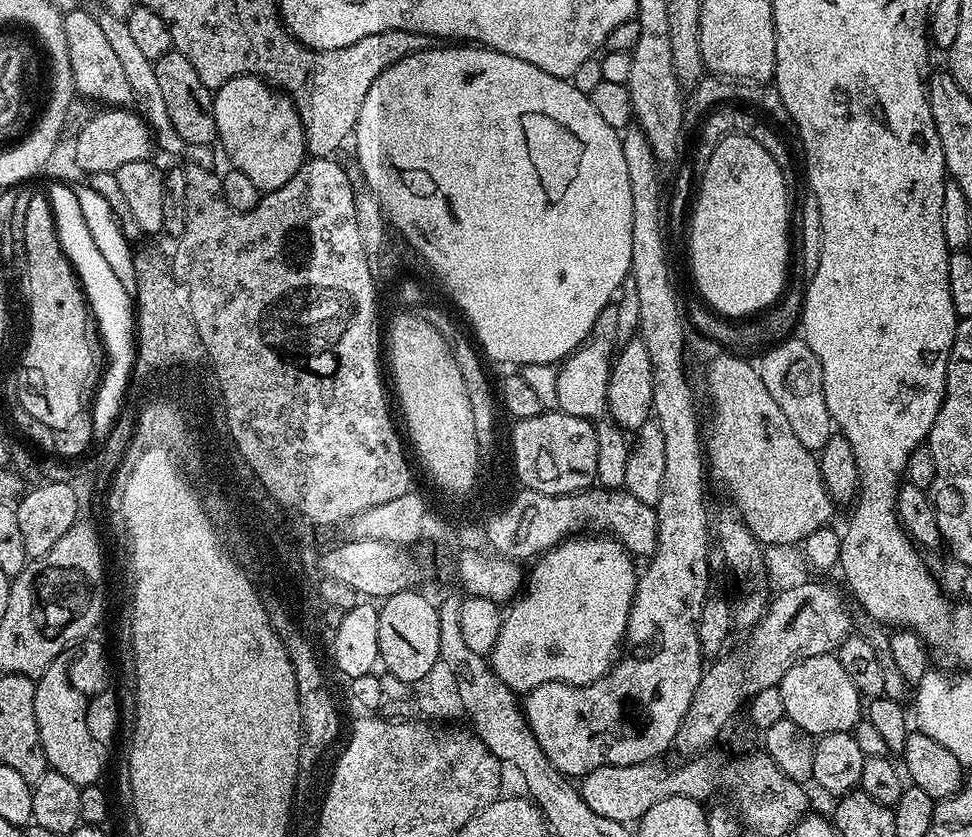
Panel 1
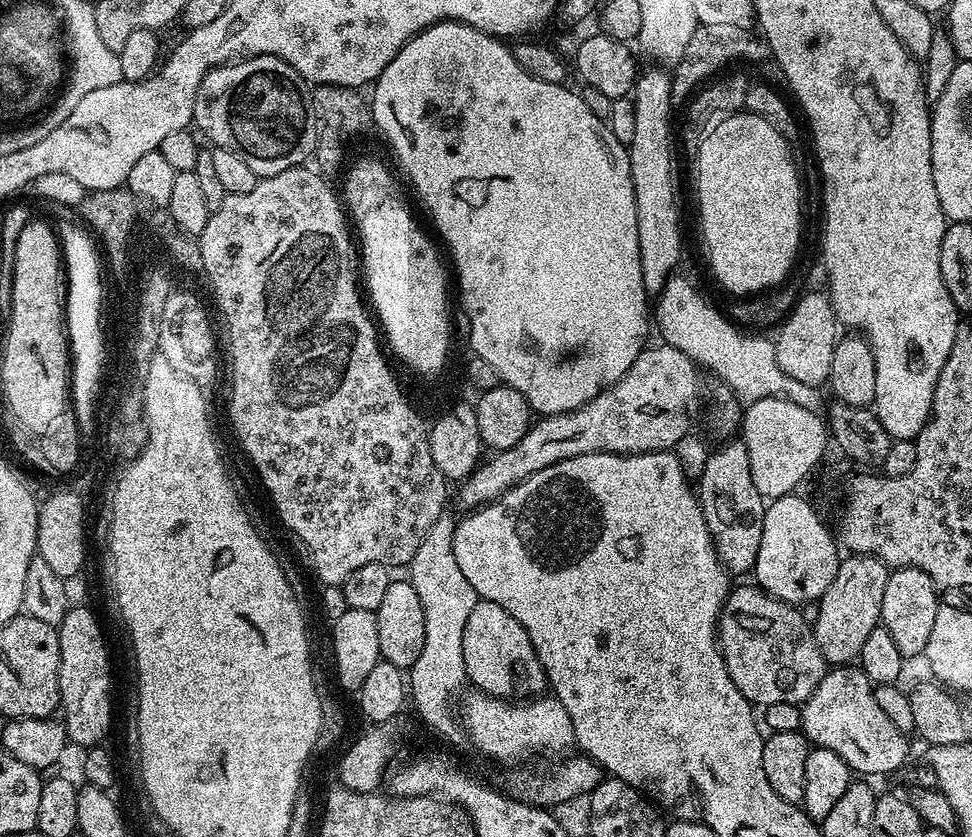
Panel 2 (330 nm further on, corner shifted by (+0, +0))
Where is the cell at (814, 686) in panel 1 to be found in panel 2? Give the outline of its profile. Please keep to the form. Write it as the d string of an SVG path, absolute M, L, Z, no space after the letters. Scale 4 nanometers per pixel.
M836 666L831 670L825 671L822 682L818 682L818 686L814 690L814 694L810 694L808 701L802 705L800 709L802 714L802 722L800 727L805 736L808 737L809 741L817 748L825 748L826 750L834 750L834 754L838 754L838 758L842 758L852 769L853 773L862 775L864 778L872 778L868 776L884 776L887 772L896 772L904 763L908 760L908 740L909 737L902 730L898 730L898 726L894 726L894 722L890 722L890 718L886 718L886 714L882 711L878 702L874 702L874 685L871 680L869 680L868 675L859 668L859 666Z

